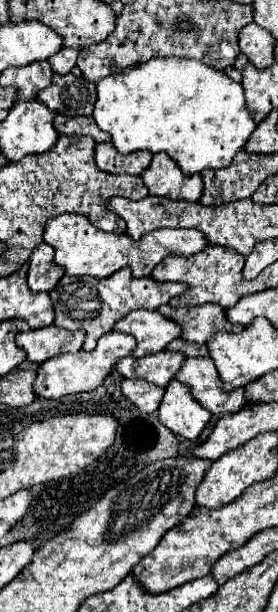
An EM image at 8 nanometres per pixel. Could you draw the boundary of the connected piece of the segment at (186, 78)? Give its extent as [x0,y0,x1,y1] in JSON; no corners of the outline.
[94,58,256,176]

